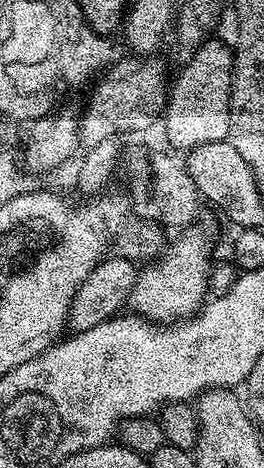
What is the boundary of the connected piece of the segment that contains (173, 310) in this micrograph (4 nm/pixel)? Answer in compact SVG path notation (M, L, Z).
M181 229L177 233L180 235L165 245L160 256L149 261L137 273L130 295L130 306L141 318L157 324L171 324L192 317L204 305L214 255L207 236L196 229Z

